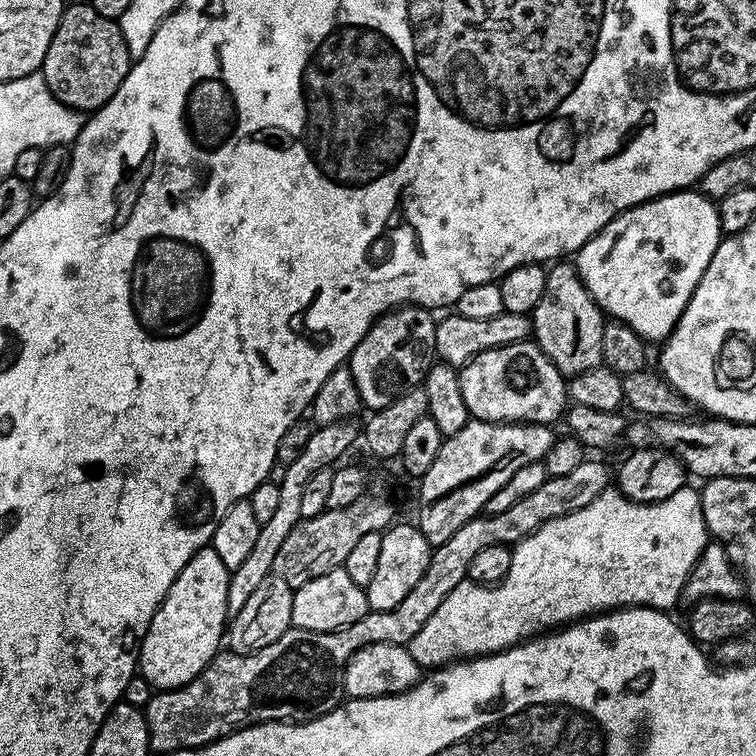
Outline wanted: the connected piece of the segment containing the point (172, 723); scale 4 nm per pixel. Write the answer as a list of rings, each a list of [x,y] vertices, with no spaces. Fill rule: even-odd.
[[[585,458],[568,474],[562,474],[560,477],[549,476],[546,482],[542,482],[542,486],[538,486],[538,490],[534,490],[534,494],[526,494],[526,498],[518,498],[514,506],[509,506],[507,510],[501,512],[478,515],[466,521],[458,530],[454,530],[454,534],[450,534],[446,542],[435,545],[432,550],[432,561],[426,566],[426,574],[422,574],[418,586],[414,586],[414,590],[410,590],[410,594],[406,594],[406,598],[402,598],[402,602],[398,602],[394,610],[381,612],[369,610],[365,616],[358,618],[358,622],[333,632],[315,632],[291,627],[286,634],[282,634],[282,638],[278,638],[278,642],[270,642],[270,646],[249,656],[243,656],[231,650],[221,651],[190,683],[180,688],[160,690],[152,695],[147,708],[144,709],[151,751],[178,754],[184,748],[204,748],[223,736],[228,736],[231,732],[251,728],[253,724],[303,722],[316,720],[320,716],[325,716],[327,712],[332,712],[340,707],[346,696],[344,668],[348,664],[348,659],[358,650],[362,650],[362,646],[370,646],[378,642],[408,645],[414,638],[414,634],[422,630],[422,622],[426,622],[426,618],[430,618],[430,614],[438,610],[442,598],[446,598],[446,594],[450,594],[454,586],[468,579],[468,567],[474,554],[478,554],[478,550],[484,549],[485,546],[499,544],[514,546],[546,522],[590,506],[590,502],[594,502],[594,498],[598,498],[598,494],[602,494],[609,484],[610,468],[608,472],[607,466],[602,461]]]

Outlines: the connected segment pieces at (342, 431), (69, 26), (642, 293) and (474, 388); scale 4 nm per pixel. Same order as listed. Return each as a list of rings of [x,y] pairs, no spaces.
[[[349,418],[339,420],[334,424],[319,425],[310,434],[310,442],[306,442],[302,454],[298,454],[298,458],[294,458],[294,462],[287,464],[286,478],[283,479],[278,490],[278,511],[271,516],[270,522],[260,525],[258,539],[254,542],[254,547],[250,549],[249,556],[242,562],[242,566],[231,569],[226,590],[229,617],[235,617],[238,610],[242,610],[242,606],[246,606],[246,601],[254,595],[254,589],[260,585],[262,578],[273,575],[272,567],[274,558],[278,555],[278,549],[282,546],[282,542],[286,542],[290,530],[294,530],[294,526],[302,518],[302,493],[310,483],[310,478],[314,478],[314,474],[318,474],[318,470],[332,468],[337,462],[343,461],[345,459],[343,456],[355,444],[358,444],[358,424],[355,424],[356,422],[355,419]]]
[[[69,3],[50,42],[50,50],[46,50],[42,75],[58,102],[81,114],[91,114],[114,98],[133,63],[134,57],[128,52],[126,38],[122,38],[117,21],[102,18],[91,3]]]
[[[677,190],[668,193],[666,196],[659,196],[657,200],[648,200],[645,204],[634,206],[630,210],[623,212],[621,216],[614,217],[597,236],[591,236],[582,245],[579,252],[575,253],[574,263],[576,269],[580,271],[584,289],[596,299],[597,306],[607,313],[611,319],[620,320],[626,326],[630,326],[630,330],[634,330],[646,342],[653,342],[652,340],[663,342],[668,339],[668,336],[676,328],[680,315],[686,310],[686,306],[706,270],[706,266],[710,266],[710,258],[714,258],[721,239],[720,219],[716,213],[716,204],[707,200],[699,190]]]
[[[531,339],[519,340],[517,344],[507,344],[506,346],[498,346],[486,350],[482,354],[478,354],[471,362],[459,369],[460,385],[462,386],[462,399],[466,402],[466,410],[469,417],[474,420],[488,420],[491,424],[547,424],[555,425],[555,420],[565,415],[566,409],[569,407],[568,385],[565,376],[560,373],[554,366],[554,362],[550,362],[550,358],[546,358],[544,351],[537,346]]]

